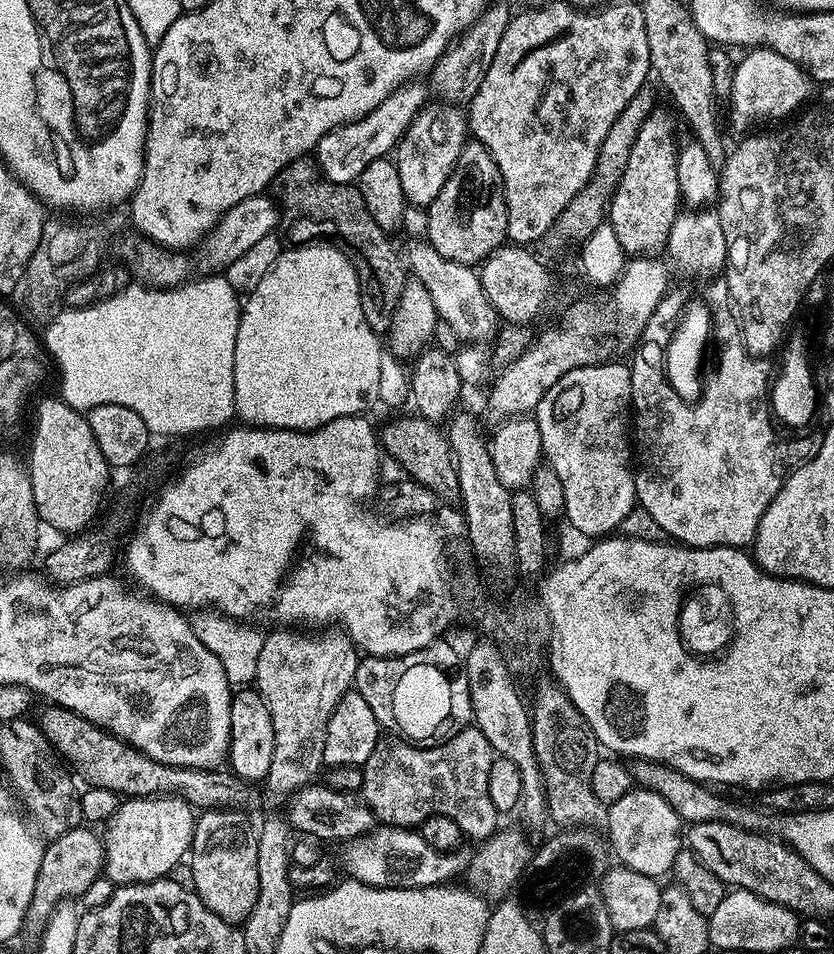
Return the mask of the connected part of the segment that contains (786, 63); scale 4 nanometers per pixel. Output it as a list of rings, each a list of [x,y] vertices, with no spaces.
[[[754,48],[743,55],[735,65],[730,89],[730,101],[738,115],[753,116],[756,120],[764,120],[767,116],[788,118],[809,99],[810,80],[799,64],[790,62],[790,58],[782,58],[782,54],[769,48]]]

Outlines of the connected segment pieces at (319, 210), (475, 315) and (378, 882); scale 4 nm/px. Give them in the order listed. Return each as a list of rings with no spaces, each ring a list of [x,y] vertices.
[[[301,158],[282,169],[275,178],[275,188],[279,235],[292,246],[311,244],[317,238],[323,238],[344,252],[360,275],[360,297],[366,322],[370,322],[376,333],[387,333],[403,292],[406,264],[401,253],[399,256],[395,246],[388,241],[391,240],[389,233],[382,231],[378,222],[370,218],[370,210],[366,210],[366,202],[362,202],[359,187],[355,183],[330,182],[321,173],[315,159]]]
[[[416,242],[412,249],[409,250],[408,256],[406,252],[406,264],[410,269],[411,275],[416,277],[424,286],[426,286],[427,290],[430,292],[430,296],[433,298],[434,306],[436,307],[436,312],[439,316],[439,319],[443,321],[445,324],[448,323],[448,328],[453,332],[454,335],[457,336],[460,340],[468,340],[464,342],[480,342],[476,340],[487,340],[491,341],[493,337],[495,337],[498,329],[498,317],[496,315],[496,311],[494,310],[494,306],[490,302],[490,298],[486,298],[486,290],[482,290],[482,282],[480,281],[480,277],[478,275],[477,269],[475,267],[459,264],[458,262],[450,262],[450,258],[442,258],[442,254],[438,254],[438,250],[434,250],[434,246],[427,242]]]
[[[376,826],[373,827],[371,830],[361,833],[360,836],[353,837],[352,840],[347,841],[343,845],[344,853],[341,854],[339,863],[342,865],[344,863],[344,868],[349,877],[353,880],[357,880],[358,882],[362,882],[363,884],[369,884],[370,886],[374,886],[375,888],[434,888],[440,885],[443,885],[448,879],[460,866],[462,866],[462,860],[460,864],[459,855],[456,854],[449,854],[446,852],[439,852],[438,850],[434,850],[434,846],[429,846],[428,843],[426,843],[426,838],[422,838],[420,836],[419,831],[413,830],[411,828],[397,828],[395,826]]]

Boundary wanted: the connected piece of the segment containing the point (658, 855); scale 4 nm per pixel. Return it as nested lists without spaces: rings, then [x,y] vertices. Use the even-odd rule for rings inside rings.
[[[637,787],[620,796],[609,807],[606,836],[615,859],[617,856],[620,859],[617,861],[623,867],[653,878],[667,877],[672,871],[675,856],[682,849],[682,821],[678,814],[674,814],[670,802],[645,788]]]

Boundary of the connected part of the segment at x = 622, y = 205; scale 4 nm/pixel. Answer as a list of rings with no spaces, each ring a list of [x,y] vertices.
[[[654,110],[646,122],[642,122],[642,130],[638,130],[638,138],[634,138],[634,150],[630,150],[630,162],[626,162],[626,170],[608,206],[607,223],[611,224],[628,258],[659,257],[668,247],[670,222],[658,220],[677,216],[682,208],[676,165],[676,124],[670,113],[660,111]]]

